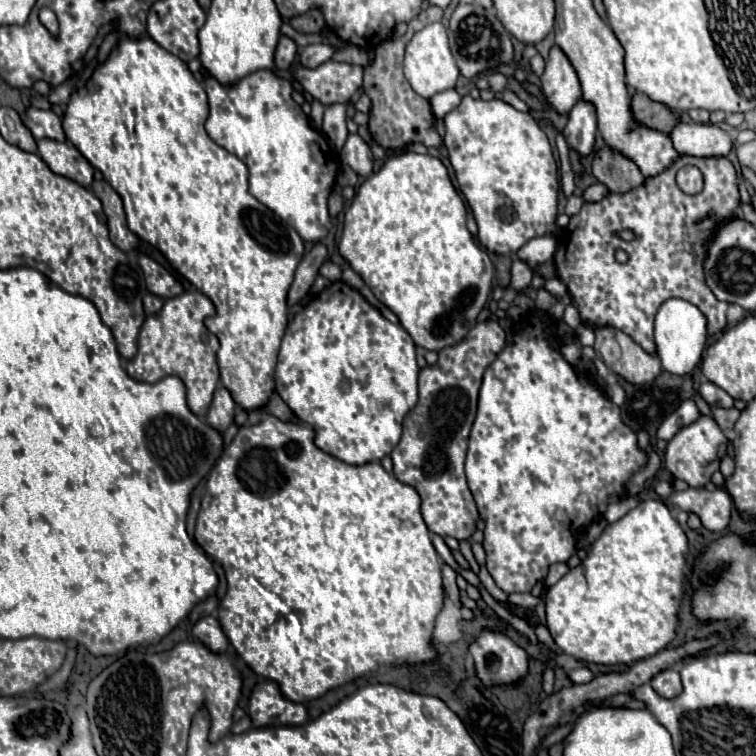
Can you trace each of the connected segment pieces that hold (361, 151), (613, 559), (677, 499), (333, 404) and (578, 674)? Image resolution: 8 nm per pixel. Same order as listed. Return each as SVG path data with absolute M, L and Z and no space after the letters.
M348 135L342 149L342 159L362 177L372 173L372 151L358 135Z
M646 499L616 523L608 523L600 537L586 547L582 563L546 593L546 625L554 643L564 653L598 665L630 665L662 651L676 637L686 551L688 539L660 499Z
M698 487L698 489L676 491L676 493L668 495L668 501L672 505L680 507L682 511L696 513L708 531L720 533L730 523L732 501L724 489L706 491L704 487Z
M334 281L318 293L288 325L274 369L276 393L316 431L316 445L350 465L380 461L396 447L402 421L418 401L416 345L400 325L390 323L354 287Z
M580 667L580 669L572 669L568 673L568 677L574 681L574 683L590 683L594 679L594 673L588 669L588 667Z

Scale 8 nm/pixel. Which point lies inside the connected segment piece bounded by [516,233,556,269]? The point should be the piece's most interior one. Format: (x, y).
(537, 250)

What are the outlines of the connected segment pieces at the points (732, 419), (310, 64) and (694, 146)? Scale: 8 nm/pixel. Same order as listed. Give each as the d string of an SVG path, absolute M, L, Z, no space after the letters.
M710 407L710 411L712 411L712 415L714 415L714 419L718 421L718 425L722 427L722 431L730 431L732 427L734 427L734 423L736 423L736 419L738 419L738 415L740 415L740 411L736 409L736 407L730 407L730 409L724 409L724 407Z
M318 43L318 45L306 45L302 51L300 51L300 65L302 67L308 67L308 69L314 69L318 65L322 65L324 61L328 61L332 57L332 53L336 51L336 47L330 47L330 45L324 45L324 43Z
M680 123L670 133L670 139L680 155L694 157L726 157L736 143L730 131L712 123Z

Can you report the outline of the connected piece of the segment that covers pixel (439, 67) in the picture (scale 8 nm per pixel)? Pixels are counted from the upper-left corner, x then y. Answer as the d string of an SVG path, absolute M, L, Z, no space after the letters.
M430 23L430 25L426 25L426 27L420 29L420 31L412 37L412 41L406 45L404 75L406 75L408 83L412 85L412 89L414 89L420 97L424 97L424 99L434 97L434 95L440 93L440 91L454 89L460 71L458 71L458 67L456 67L456 63L454 63L454 57L452 57L452 53L450 53L448 33L446 33L446 27L444 27L442 23Z

